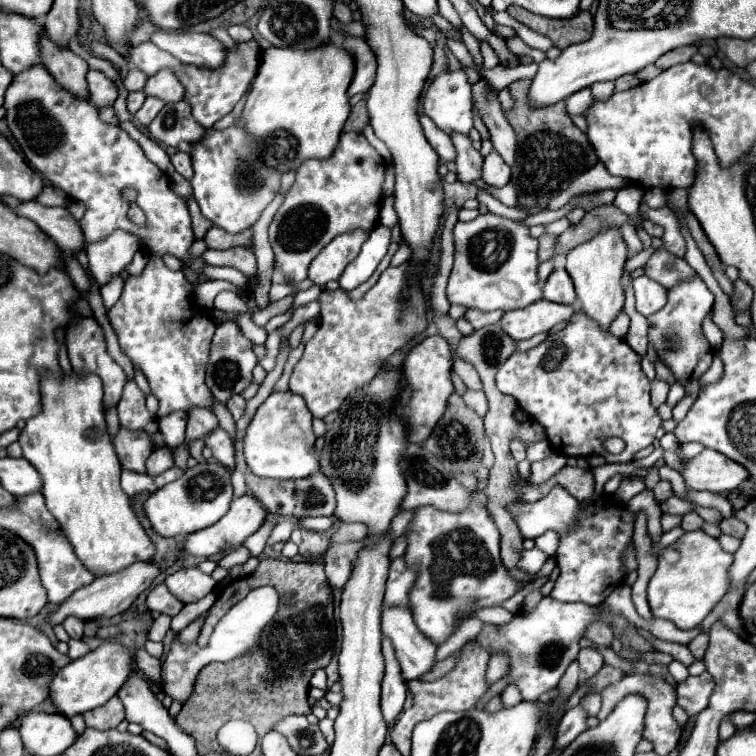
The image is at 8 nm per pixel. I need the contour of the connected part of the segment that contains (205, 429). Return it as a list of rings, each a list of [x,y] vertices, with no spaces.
[[[194,408],[192,412],[188,412],[184,446],[190,446],[194,440],[204,440],[216,428],[218,428],[218,418],[212,412],[202,410],[202,408]]]

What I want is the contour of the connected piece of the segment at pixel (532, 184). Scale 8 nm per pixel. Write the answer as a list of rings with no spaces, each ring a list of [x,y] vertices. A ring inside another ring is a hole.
[[[516,80],[508,86],[510,94],[516,102],[514,110],[508,112],[508,122],[516,130],[518,136],[518,156],[514,168],[514,184],[518,190],[518,206],[526,210],[544,210],[548,200],[564,190],[574,178],[590,170],[598,158],[594,154],[592,144],[588,142],[586,134],[578,130],[566,114],[564,100],[544,108],[532,108],[528,104],[528,90],[530,80]]]

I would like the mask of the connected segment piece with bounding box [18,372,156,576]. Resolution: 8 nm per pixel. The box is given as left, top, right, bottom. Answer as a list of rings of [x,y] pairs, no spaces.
[[[42,372],[42,404],[42,412],[26,422],[18,442],[24,458],[40,472],[46,508],[60,524],[74,554],[94,576],[120,572],[134,562],[152,562],[156,546],[120,488],[122,466],[106,432],[100,378],[70,374],[58,382]]]

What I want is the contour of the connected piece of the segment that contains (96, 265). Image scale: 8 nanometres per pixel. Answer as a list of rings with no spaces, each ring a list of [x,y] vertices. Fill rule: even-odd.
[[[114,230],[104,240],[88,244],[86,254],[94,280],[102,286],[114,274],[120,274],[132,260],[134,252],[138,250],[140,250],[140,238],[124,230]]]

